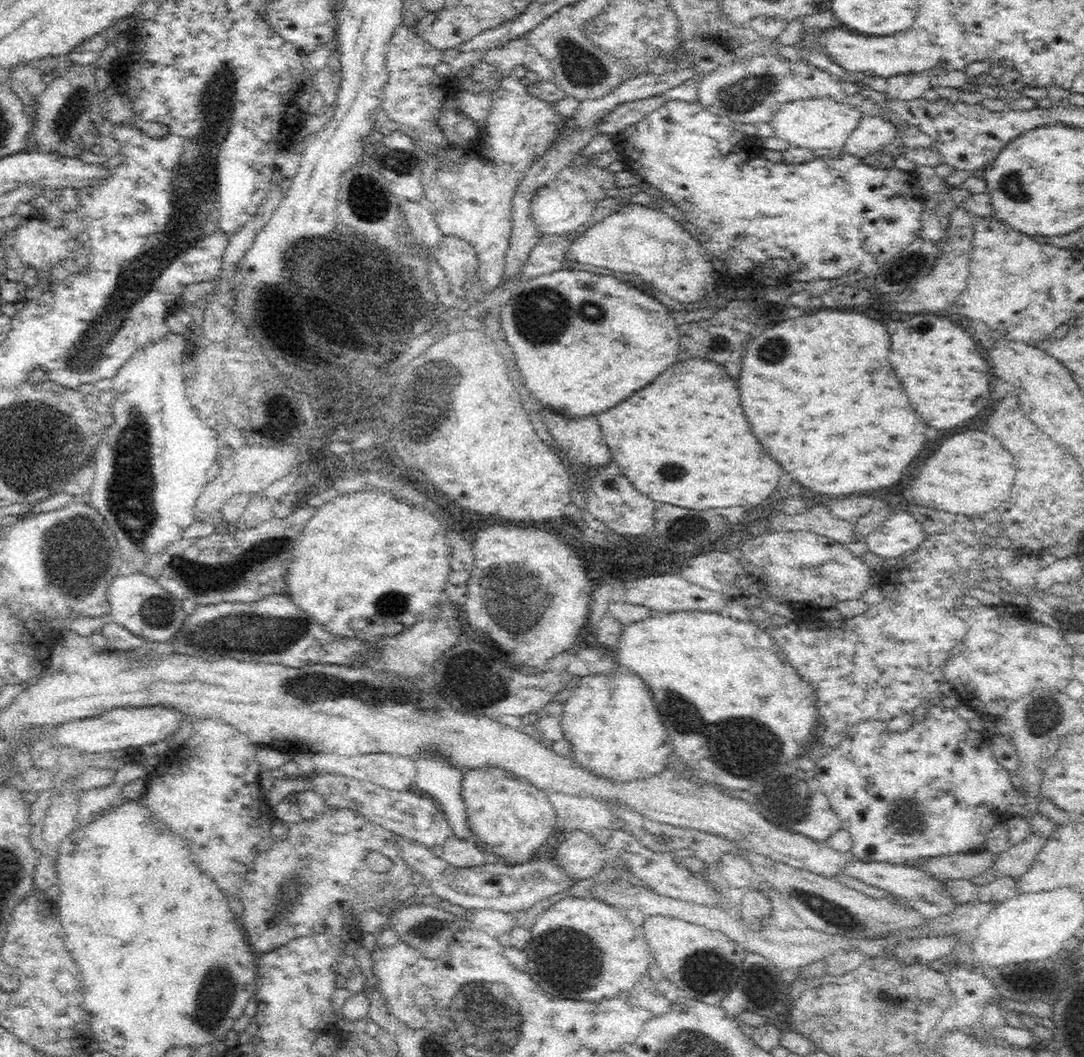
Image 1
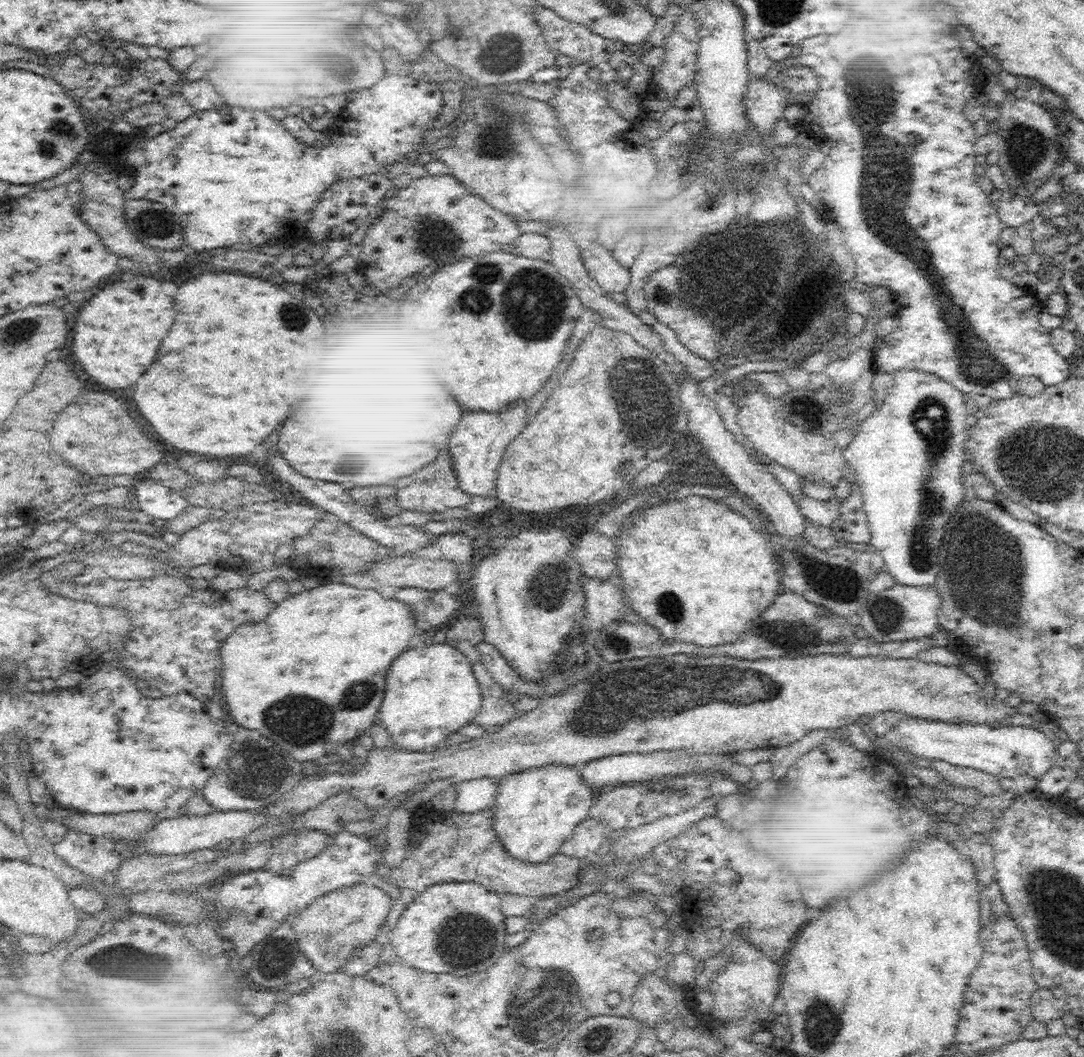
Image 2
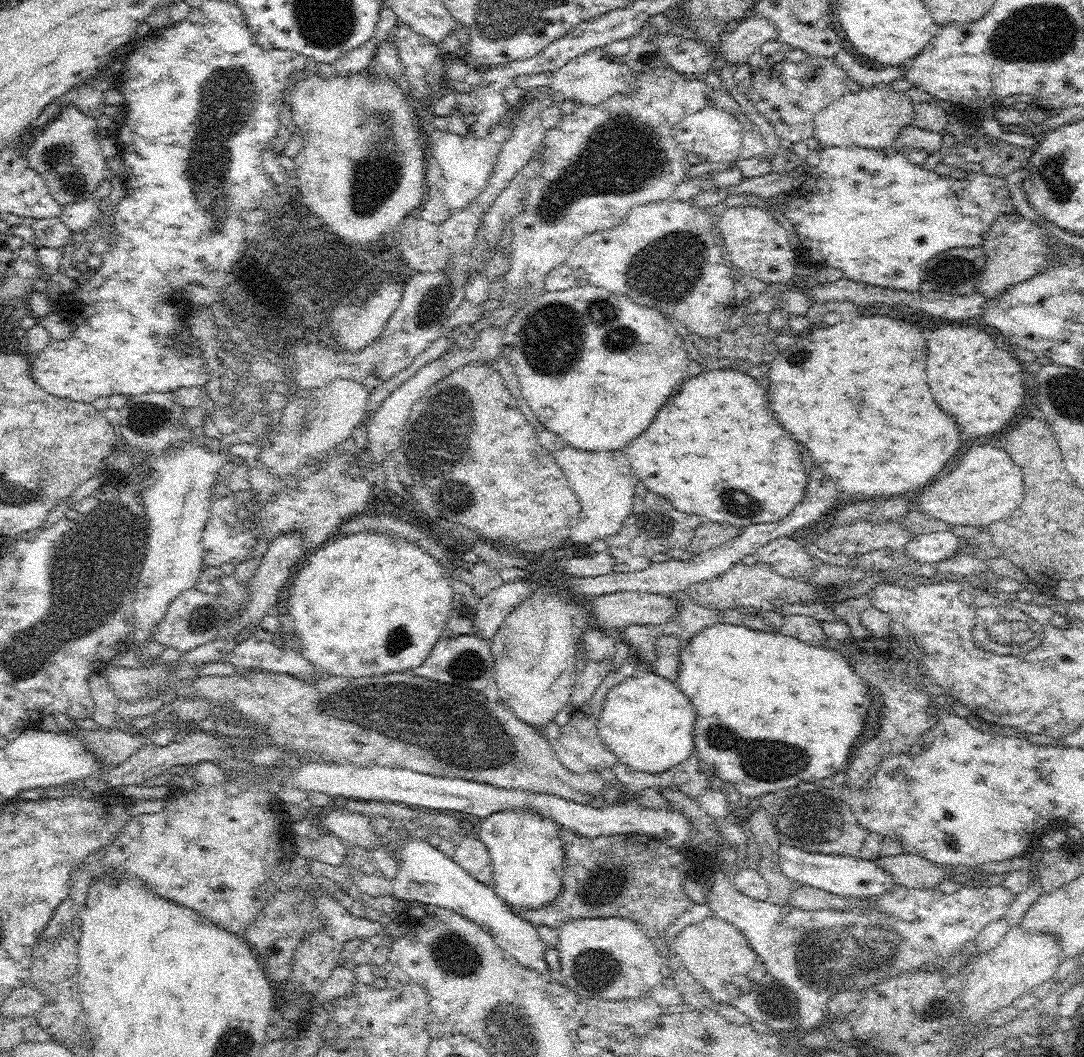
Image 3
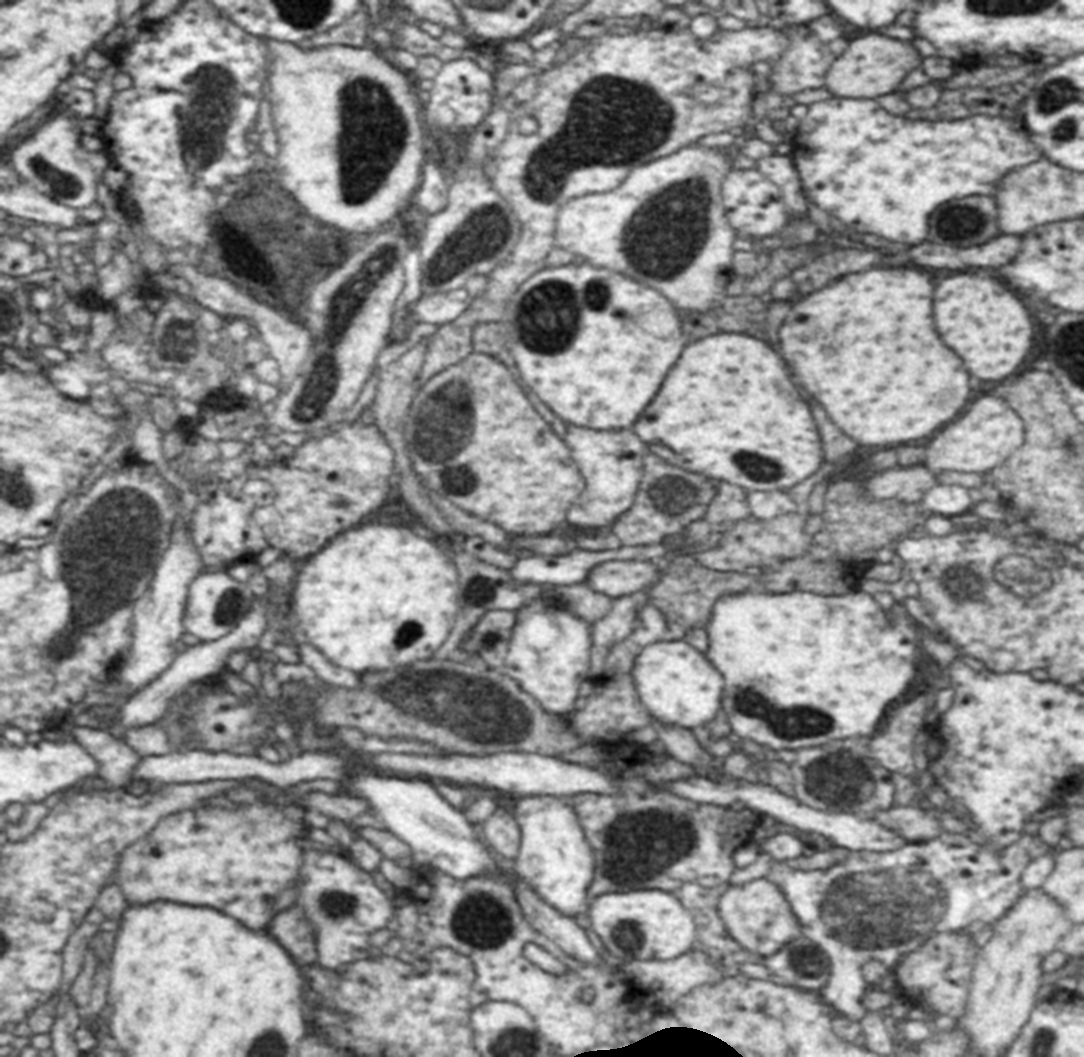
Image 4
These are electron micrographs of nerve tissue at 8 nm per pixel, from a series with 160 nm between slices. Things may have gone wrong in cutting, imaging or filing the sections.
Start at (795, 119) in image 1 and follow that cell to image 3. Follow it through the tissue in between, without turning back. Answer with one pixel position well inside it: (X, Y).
(870, 120)

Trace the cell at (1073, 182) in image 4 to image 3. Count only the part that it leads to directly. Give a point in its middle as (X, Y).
(1013, 247)

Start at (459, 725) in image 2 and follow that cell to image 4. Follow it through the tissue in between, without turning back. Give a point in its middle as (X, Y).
(675, 686)

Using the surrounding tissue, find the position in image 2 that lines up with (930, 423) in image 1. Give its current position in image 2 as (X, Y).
(140, 384)

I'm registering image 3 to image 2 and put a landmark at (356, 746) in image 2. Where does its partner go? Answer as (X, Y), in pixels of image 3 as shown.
(707, 783)

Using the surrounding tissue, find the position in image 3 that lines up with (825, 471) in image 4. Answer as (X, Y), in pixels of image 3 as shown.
(820, 513)

